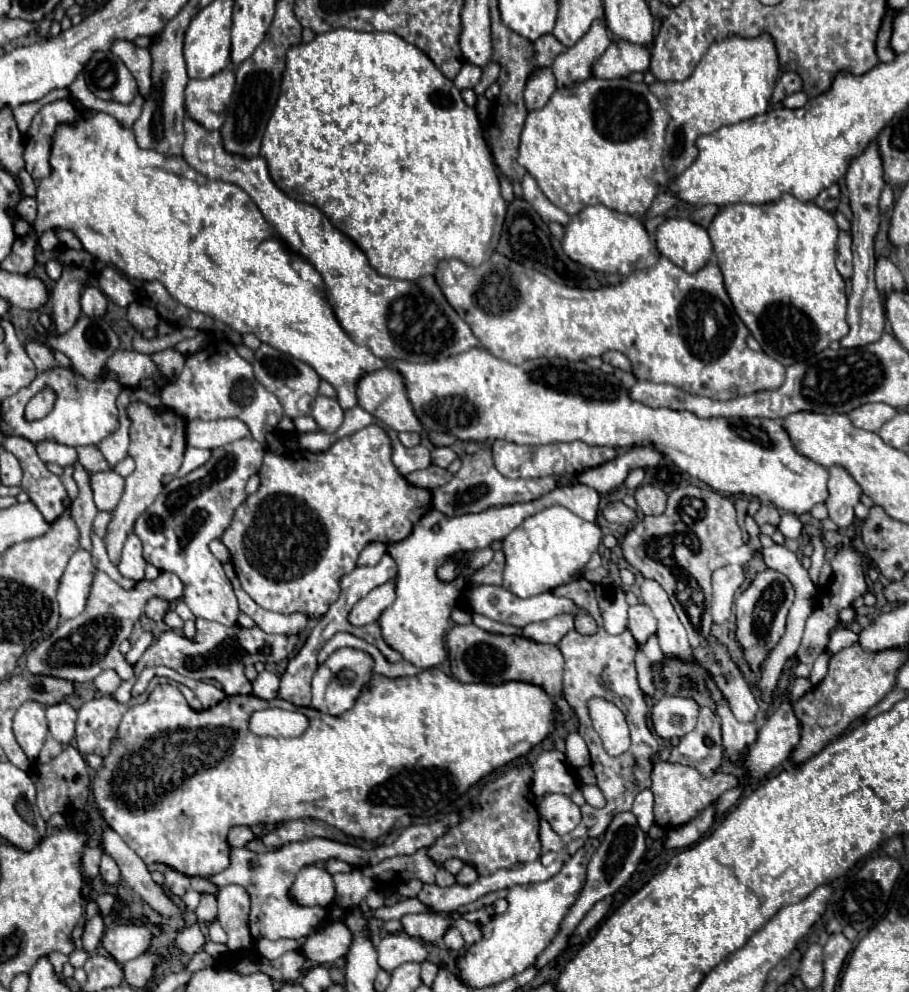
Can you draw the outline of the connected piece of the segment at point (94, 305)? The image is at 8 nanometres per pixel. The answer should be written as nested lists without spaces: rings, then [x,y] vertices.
[[[85,288],[85,292],[81,294],[81,310],[85,316],[91,316],[91,318],[101,318],[103,314],[106,314],[108,300],[105,298],[105,294],[101,294],[99,288]]]

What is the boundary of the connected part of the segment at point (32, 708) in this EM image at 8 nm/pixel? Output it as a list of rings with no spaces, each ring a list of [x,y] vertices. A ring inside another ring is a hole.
[[[29,700],[25,702],[15,718],[13,718],[13,732],[21,748],[25,750],[27,758],[35,762],[45,738],[47,738],[47,720],[45,720],[45,706],[41,702]]]

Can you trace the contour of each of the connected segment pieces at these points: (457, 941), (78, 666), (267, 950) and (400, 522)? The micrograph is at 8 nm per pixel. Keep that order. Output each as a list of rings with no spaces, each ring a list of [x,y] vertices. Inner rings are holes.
[[[451,926],[447,930],[447,934],[443,936],[443,944],[447,948],[451,948],[451,950],[461,950],[463,948],[463,938],[461,938],[461,934],[459,934],[459,930],[455,926]]]
[[[95,572],[95,580],[91,586],[91,596],[87,612],[77,616],[75,620],[63,622],[67,626],[59,628],[51,640],[39,642],[31,654],[27,656],[27,670],[31,674],[55,676],[69,682],[93,682],[103,670],[115,670],[123,680],[133,678],[133,666],[119,652],[119,644],[129,638],[131,626],[141,618],[143,608],[149,598],[161,598],[165,602],[175,602],[183,596],[183,582],[171,574],[161,572],[155,580],[139,580],[131,590],[125,590],[115,580],[111,580],[105,572]],[[51,650],[53,650],[53,668],[51,668]]]
[[[279,938],[279,940],[257,940],[257,950],[261,956],[265,956],[267,960],[277,960],[279,956],[283,956],[285,952],[291,950],[301,950],[301,946],[305,944],[305,938],[297,938],[297,940],[289,940],[289,938]]]
[[[369,424],[363,430],[339,438],[329,450],[325,452],[309,452],[309,450],[295,450],[295,452],[287,452],[287,454],[273,454],[267,452],[263,466],[259,470],[259,478],[261,478],[261,486],[255,494],[251,494],[245,500],[245,508],[239,510],[239,524],[245,526],[245,532],[237,538],[233,538],[231,534],[227,538],[221,538],[221,542],[227,546],[227,550],[231,552],[231,564],[235,568],[235,574],[241,582],[241,588],[265,610],[271,612],[279,612],[279,614],[293,614],[293,612],[301,612],[307,618],[321,618],[329,606],[337,600],[339,596],[339,578],[343,574],[349,574],[349,570],[353,570],[357,566],[357,556],[361,554],[361,550],[369,544],[369,542],[383,542],[383,544],[395,544],[403,538],[407,538],[413,530],[413,526],[431,510],[431,492],[427,488],[421,486],[413,486],[411,482],[407,482],[405,476],[401,476],[392,462],[391,440],[387,432],[377,426],[377,424]]]

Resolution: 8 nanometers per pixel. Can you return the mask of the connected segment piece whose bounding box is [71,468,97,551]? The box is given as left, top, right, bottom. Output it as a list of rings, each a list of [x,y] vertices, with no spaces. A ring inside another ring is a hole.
[[[75,468],[73,478],[79,486],[79,496],[71,502],[71,518],[79,528],[79,546],[91,551],[91,524],[97,514],[97,506],[93,502],[93,492],[89,490],[89,472],[85,468]]]

